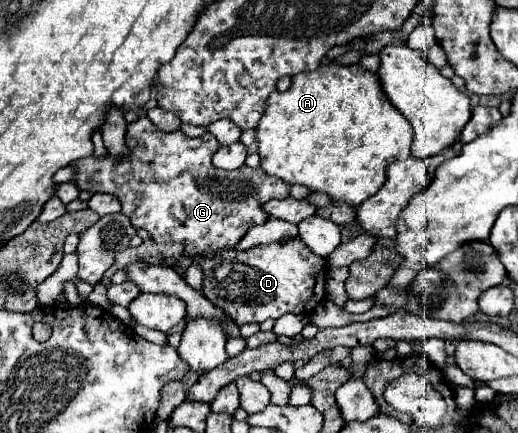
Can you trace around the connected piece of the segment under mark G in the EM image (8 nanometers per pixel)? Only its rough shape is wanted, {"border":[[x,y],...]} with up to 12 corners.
{"border":[[145,115],[125,159],[71,165],[133,227],[185,255],[233,247],[289,183],[213,167],[211,133]]}

